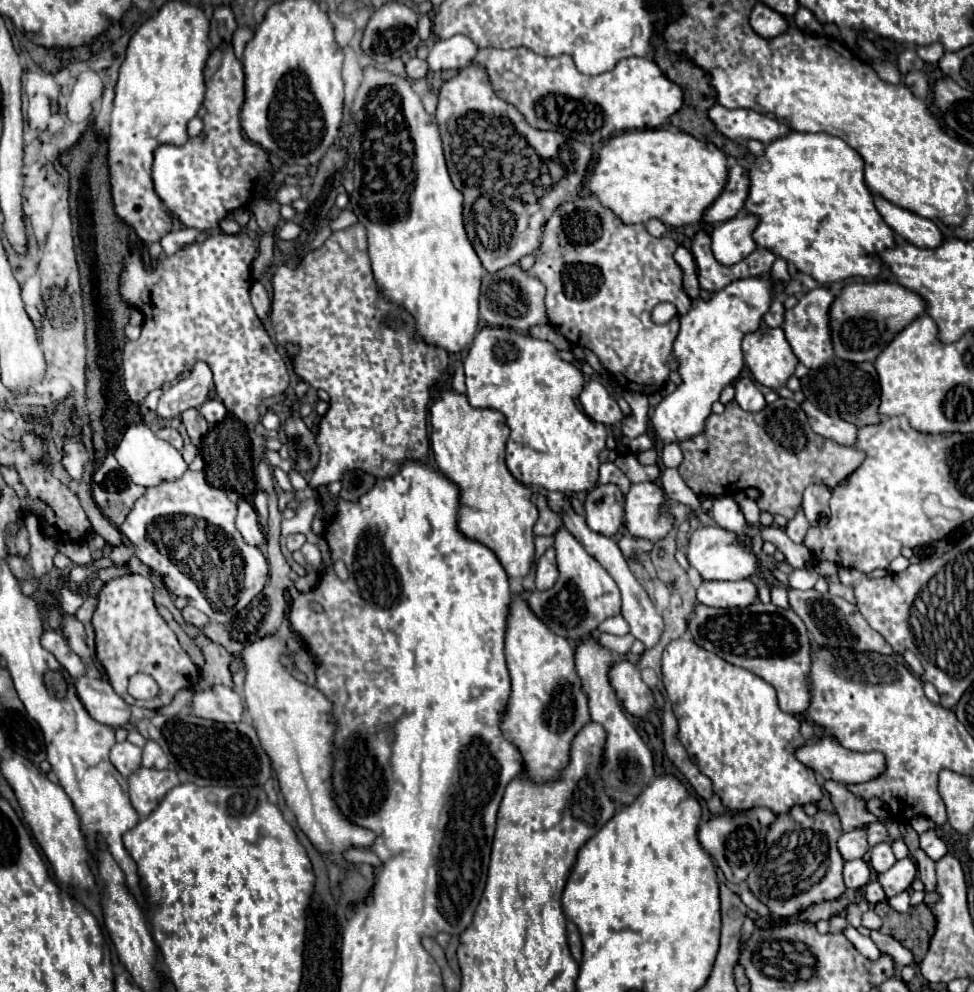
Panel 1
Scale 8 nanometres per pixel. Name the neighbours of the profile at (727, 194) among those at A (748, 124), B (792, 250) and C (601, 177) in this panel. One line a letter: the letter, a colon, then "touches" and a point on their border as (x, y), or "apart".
A: apart
B: touches (748, 187)
C: touches (715, 198)

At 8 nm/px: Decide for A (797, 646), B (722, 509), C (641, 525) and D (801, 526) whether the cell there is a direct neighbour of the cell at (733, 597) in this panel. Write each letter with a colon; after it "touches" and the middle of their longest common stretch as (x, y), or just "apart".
A: touches (726, 607)
B: apart
C: apart
D: apart

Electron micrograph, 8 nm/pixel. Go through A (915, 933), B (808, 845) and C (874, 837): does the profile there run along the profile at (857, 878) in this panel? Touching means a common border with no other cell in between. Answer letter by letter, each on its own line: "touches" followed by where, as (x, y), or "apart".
A: apart
B: touches (842, 876)
C: apart

